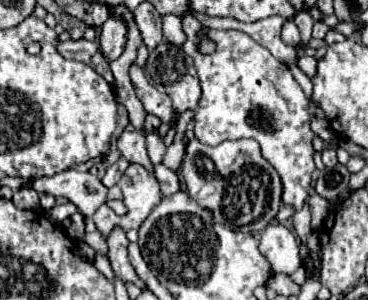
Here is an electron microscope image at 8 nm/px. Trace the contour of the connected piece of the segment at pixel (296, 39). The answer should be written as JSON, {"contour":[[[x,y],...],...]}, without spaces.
{"contour":[[[286,21],[284,23],[284,27],[282,27],[282,41],[286,45],[292,45],[292,47],[300,45],[300,33],[298,33],[298,27],[296,27],[294,21]]]}

